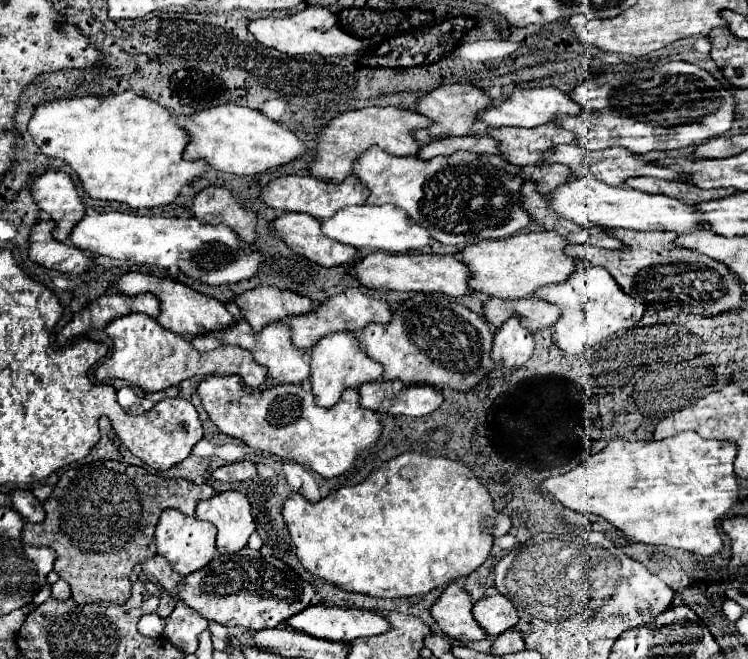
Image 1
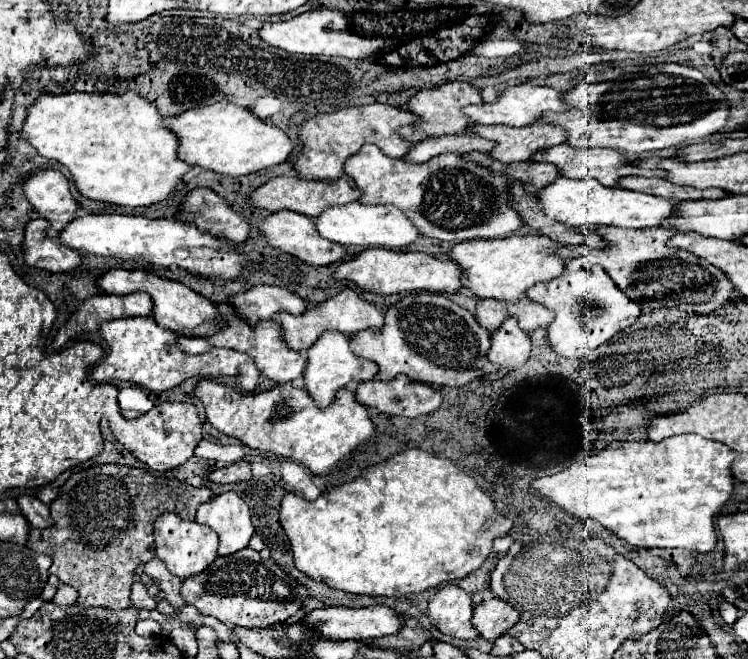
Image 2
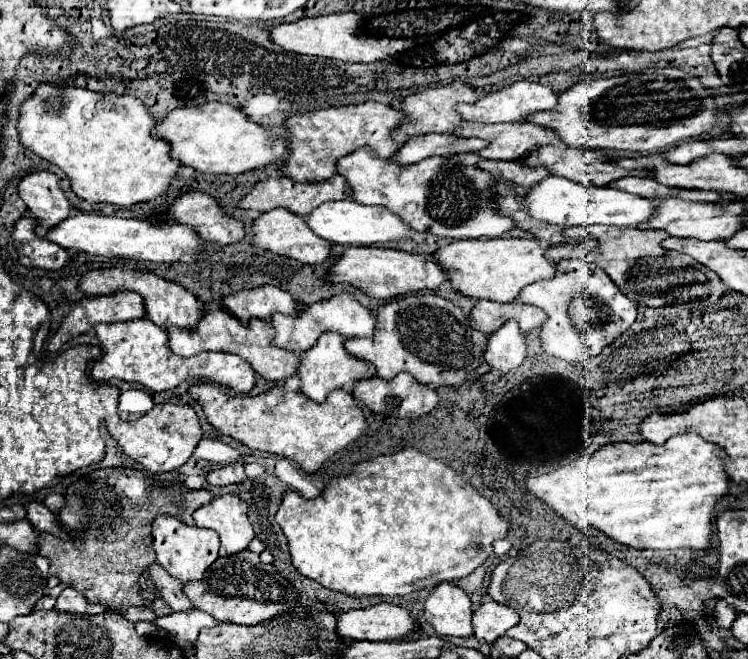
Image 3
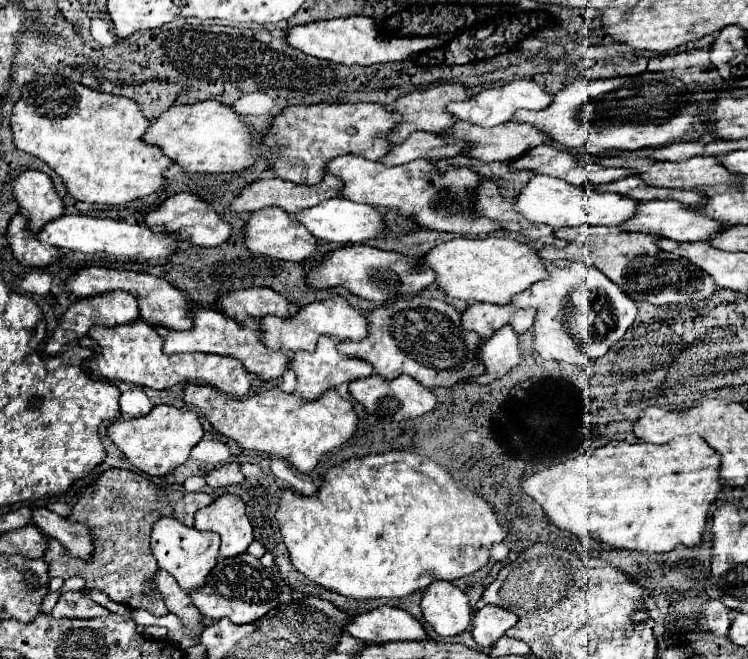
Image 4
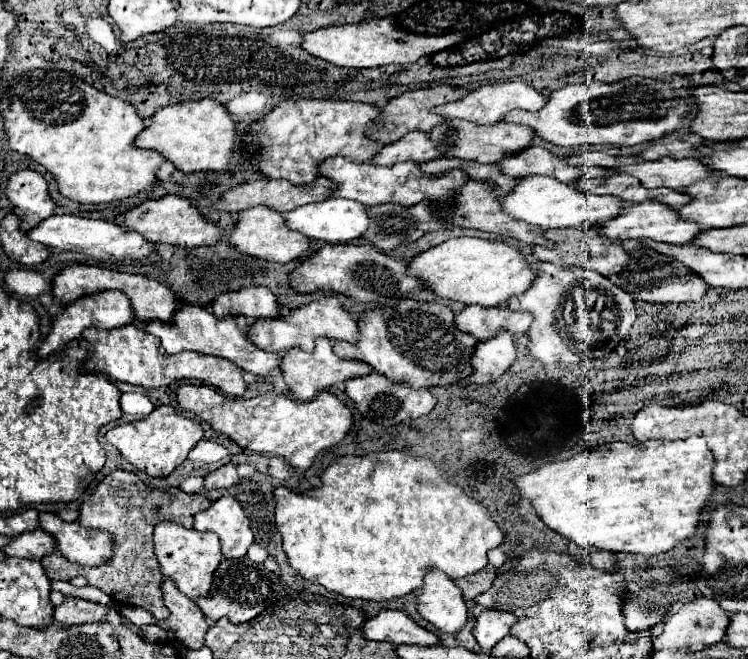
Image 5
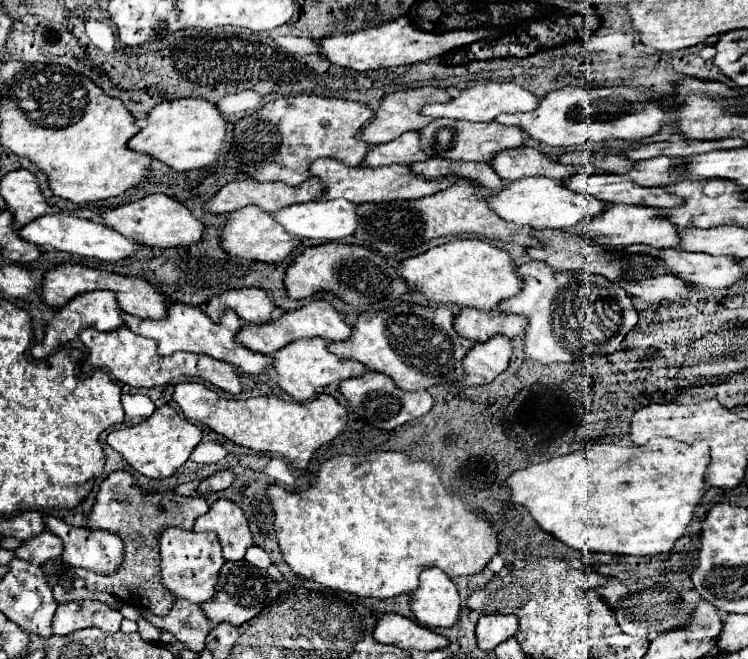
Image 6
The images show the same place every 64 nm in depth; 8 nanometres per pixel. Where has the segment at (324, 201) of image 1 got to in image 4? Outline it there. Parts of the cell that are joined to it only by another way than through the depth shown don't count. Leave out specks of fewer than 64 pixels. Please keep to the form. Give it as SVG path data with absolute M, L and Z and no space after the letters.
M326 174L318 184L314 186L298 186L294 182L288 182L288 180L280 180L280 178L270 178L270 180L256 180L252 184L248 184L246 188L242 188L242 192L238 196L234 196L234 200L230 202L230 210L234 212L254 212L254 210L262 210L266 206L278 206L282 210L286 210L288 214L294 214L294 212L300 212L304 208L310 208L310 206L316 206L320 204L322 200L328 200L328 198L336 198L338 192L342 188L342 182L340 178L332 176L332 174Z

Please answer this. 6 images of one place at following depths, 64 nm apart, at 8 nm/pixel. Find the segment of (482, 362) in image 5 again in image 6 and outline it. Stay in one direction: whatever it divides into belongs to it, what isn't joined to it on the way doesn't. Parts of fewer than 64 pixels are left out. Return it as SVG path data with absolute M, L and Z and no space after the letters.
M494 336L488 342L474 344L468 356L464 356L464 380L462 384L488 384L508 368L512 356L512 344L504 336Z

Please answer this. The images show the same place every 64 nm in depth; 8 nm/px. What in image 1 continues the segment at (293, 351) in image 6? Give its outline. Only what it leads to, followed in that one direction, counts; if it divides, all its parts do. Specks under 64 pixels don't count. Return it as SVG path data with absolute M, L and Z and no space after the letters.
M334 332L324 338L310 350L312 362L310 362L310 384L312 394L316 396L316 404L334 406L340 400L340 394L344 388L360 388L366 382L380 380L384 368L368 358L358 348L358 338L354 332Z

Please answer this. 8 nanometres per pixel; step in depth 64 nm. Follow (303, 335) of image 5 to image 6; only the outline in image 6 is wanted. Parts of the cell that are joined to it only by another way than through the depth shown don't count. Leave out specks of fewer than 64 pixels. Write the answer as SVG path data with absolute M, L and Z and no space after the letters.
M312 300L308 306L304 306L300 310L284 312L278 320L272 320L266 324L246 324L240 328L236 338L242 346L250 348L252 352L272 356L274 352L278 352L280 348L284 348L286 344L290 344L294 340L314 338L314 336L320 336L324 340L346 340L346 338L350 338L350 334L352 334L352 328L342 320L342 316L328 302Z

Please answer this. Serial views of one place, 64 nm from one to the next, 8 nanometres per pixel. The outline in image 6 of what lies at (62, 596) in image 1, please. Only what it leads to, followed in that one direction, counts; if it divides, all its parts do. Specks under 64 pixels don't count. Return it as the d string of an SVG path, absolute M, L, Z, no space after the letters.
M72 600L58 604L52 620L56 636L68 636L80 628L100 628L104 632L118 632L122 614L96 600Z

